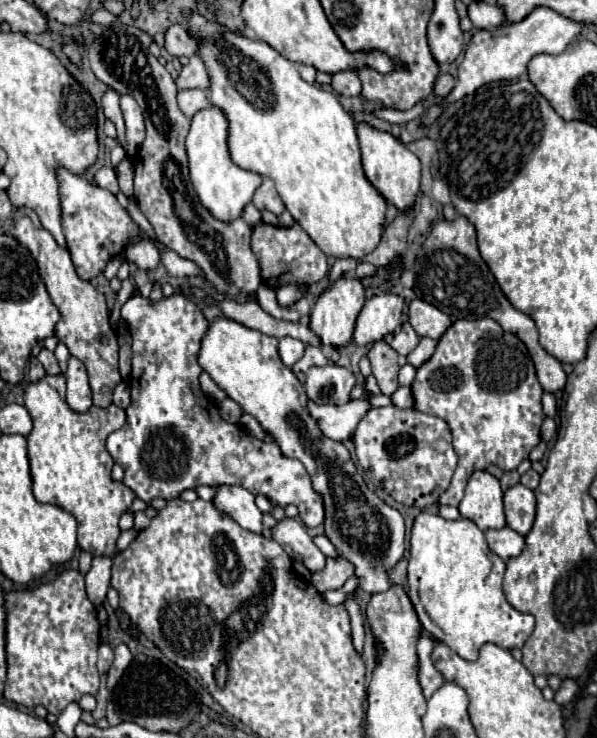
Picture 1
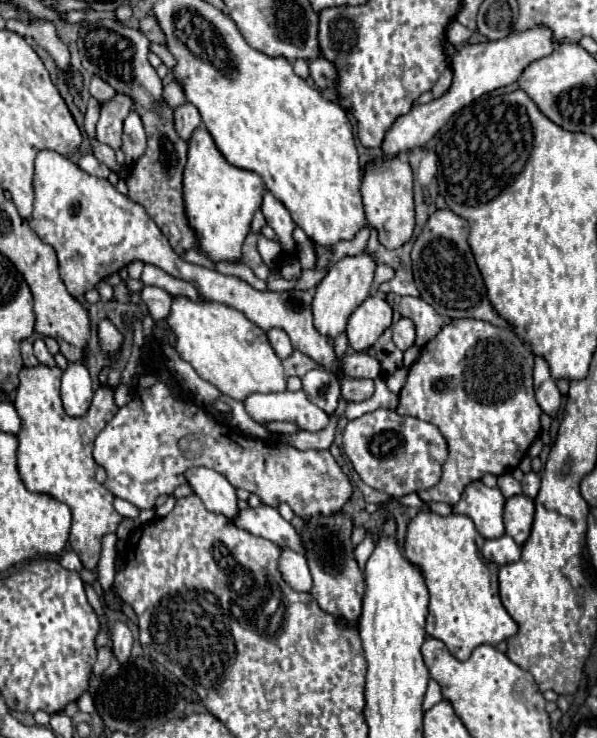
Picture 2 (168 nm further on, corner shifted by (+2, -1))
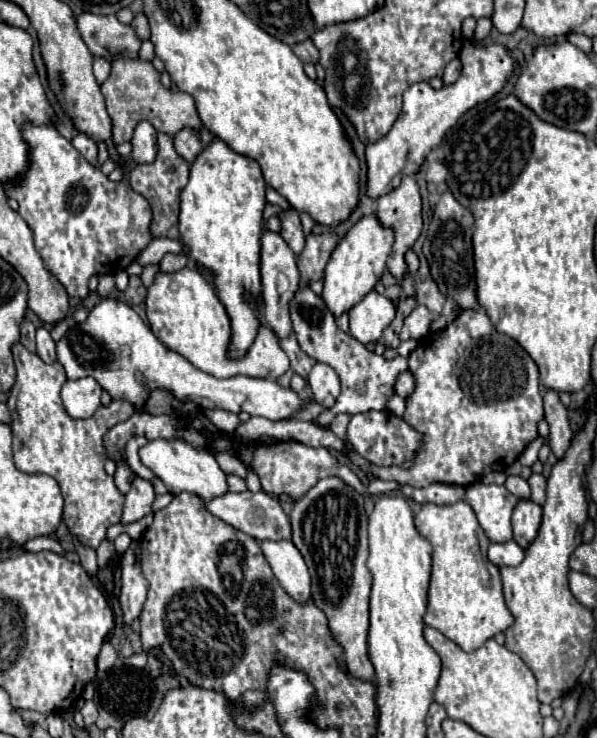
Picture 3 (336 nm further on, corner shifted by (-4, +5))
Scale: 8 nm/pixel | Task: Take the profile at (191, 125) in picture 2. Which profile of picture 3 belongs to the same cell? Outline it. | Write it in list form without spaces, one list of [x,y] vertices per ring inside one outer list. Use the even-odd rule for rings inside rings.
[[[183,128],[175,134],[175,150],[187,160],[193,162],[195,156],[203,150],[203,142],[193,128]]]

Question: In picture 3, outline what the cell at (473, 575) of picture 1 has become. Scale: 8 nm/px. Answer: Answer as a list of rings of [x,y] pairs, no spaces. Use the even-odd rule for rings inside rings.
[[[463,500],[451,506],[423,504],[415,516],[415,526],[419,534],[433,546],[429,604],[423,618],[425,624],[445,634],[465,652],[477,650],[485,640],[513,626],[515,618],[505,606],[499,568],[481,554],[481,526],[473,508]]]

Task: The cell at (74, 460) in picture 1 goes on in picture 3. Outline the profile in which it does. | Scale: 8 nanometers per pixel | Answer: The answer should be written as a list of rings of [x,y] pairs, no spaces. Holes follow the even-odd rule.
[[[21,344],[13,346],[17,382],[9,392],[7,406],[11,408],[13,458],[15,466],[27,474],[47,474],[57,480],[65,498],[63,522],[83,546],[93,550],[105,540],[107,528],[121,522],[123,494],[113,484],[113,478],[103,470],[103,432],[117,422],[127,420],[135,410],[127,400],[111,400],[109,406],[99,406],[87,420],[71,418],[61,402],[61,386],[67,380],[59,362],[45,364],[37,354]]]

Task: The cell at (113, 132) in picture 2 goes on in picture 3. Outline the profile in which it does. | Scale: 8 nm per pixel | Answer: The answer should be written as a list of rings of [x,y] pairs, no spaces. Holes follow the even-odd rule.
[[[115,60],[115,64],[111,64],[111,76],[101,86],[101,94],[105,98],[107,112],[113,120],[111,140],[113,140],[115,146],[131,140],[133,128],[139,120],[147,120],[155,126],[157,132],[167,132],[171,136],[175,136],[181,128],[189,126],[189,128],[199,132],[199,138],[201,138],[203,144],[211,142],[211,138],[213,138],[211,132],[201,126],[201,120],[199,120],[199,114],[195,110],[193,98],[189,94],[181,92],[181,90],[165,88],[159,80],[159,72],[153,68],[151,62]]]

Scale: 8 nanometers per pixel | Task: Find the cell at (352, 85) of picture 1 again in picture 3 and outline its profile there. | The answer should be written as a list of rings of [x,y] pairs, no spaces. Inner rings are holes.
[[[305,40],[303,44],[295,44],[293,46],[293,52],[303,60],[303,62],[309,62],[309,64],[317,64],[319,62],[319,50],[315,48],[315,44],[311,40]]]

